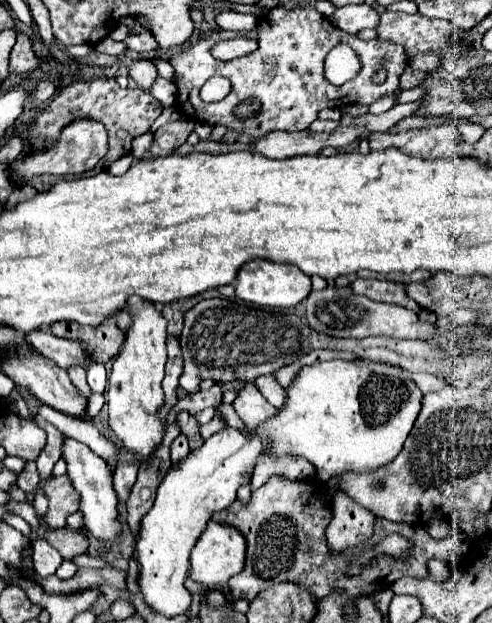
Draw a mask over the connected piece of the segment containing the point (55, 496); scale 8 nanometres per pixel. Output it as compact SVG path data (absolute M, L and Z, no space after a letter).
M64 476L58 480L48 480L44 484L44 496L48 498L48 512L44 516L46 526L62 528L66 526L66 518L78 510L80 496L76 494L72 482Z

